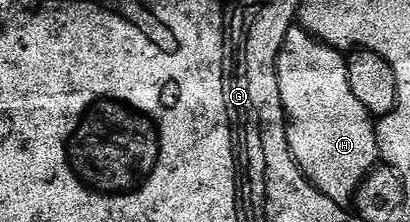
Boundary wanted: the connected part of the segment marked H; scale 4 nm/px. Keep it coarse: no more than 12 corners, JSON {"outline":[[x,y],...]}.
{"outline":[[303,26],[282,41],[292,156],[348,205],[381,162],[348,61]]}

